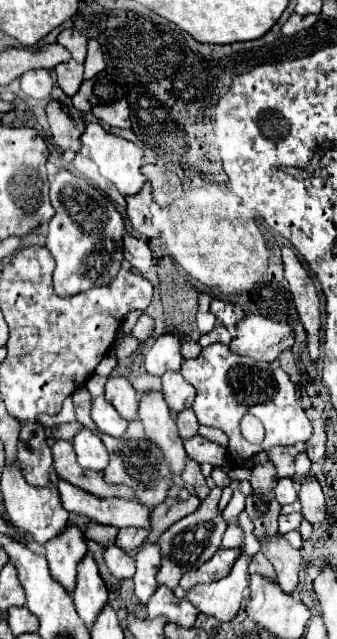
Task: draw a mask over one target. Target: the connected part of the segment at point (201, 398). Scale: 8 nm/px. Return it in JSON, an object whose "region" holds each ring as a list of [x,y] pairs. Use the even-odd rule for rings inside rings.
{"region":[[[213,343],[201,349],[199,357],[185,359],[181,365],[181,375],[197,389],[193,411],[199,423],[207,427],[223,429],[229,437],[229,455],[231,463],[243,465],[251,455],[267,451],[275,445],[295,445],[305,443],[311,437],[311,423],[305,417],[303,407],[297,401],[295,385],[289,381],[289,375],[277,363],[263,363],[251,357],[233,353],[223,343]],[[251,413],[259,417],[265,425],[265,439],[261,445],[249,443],[241,431],[239,423],[243,415]]]}

